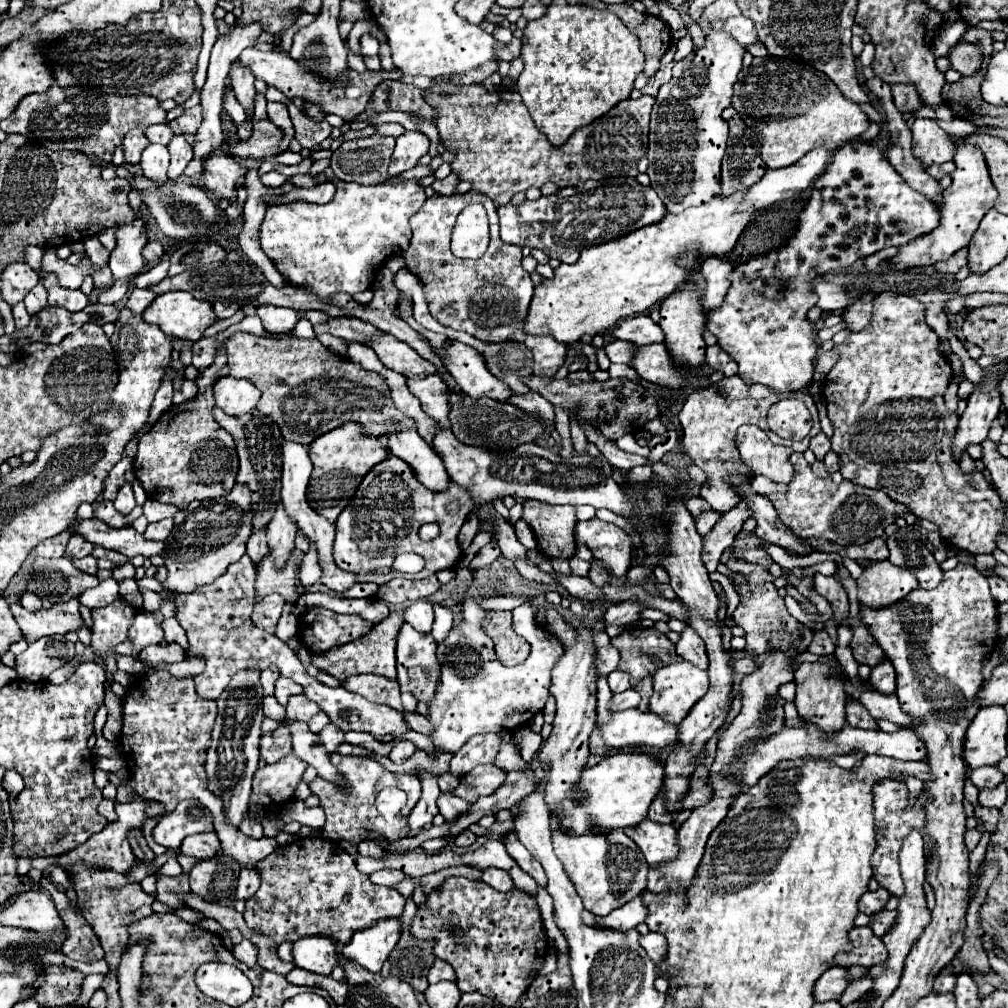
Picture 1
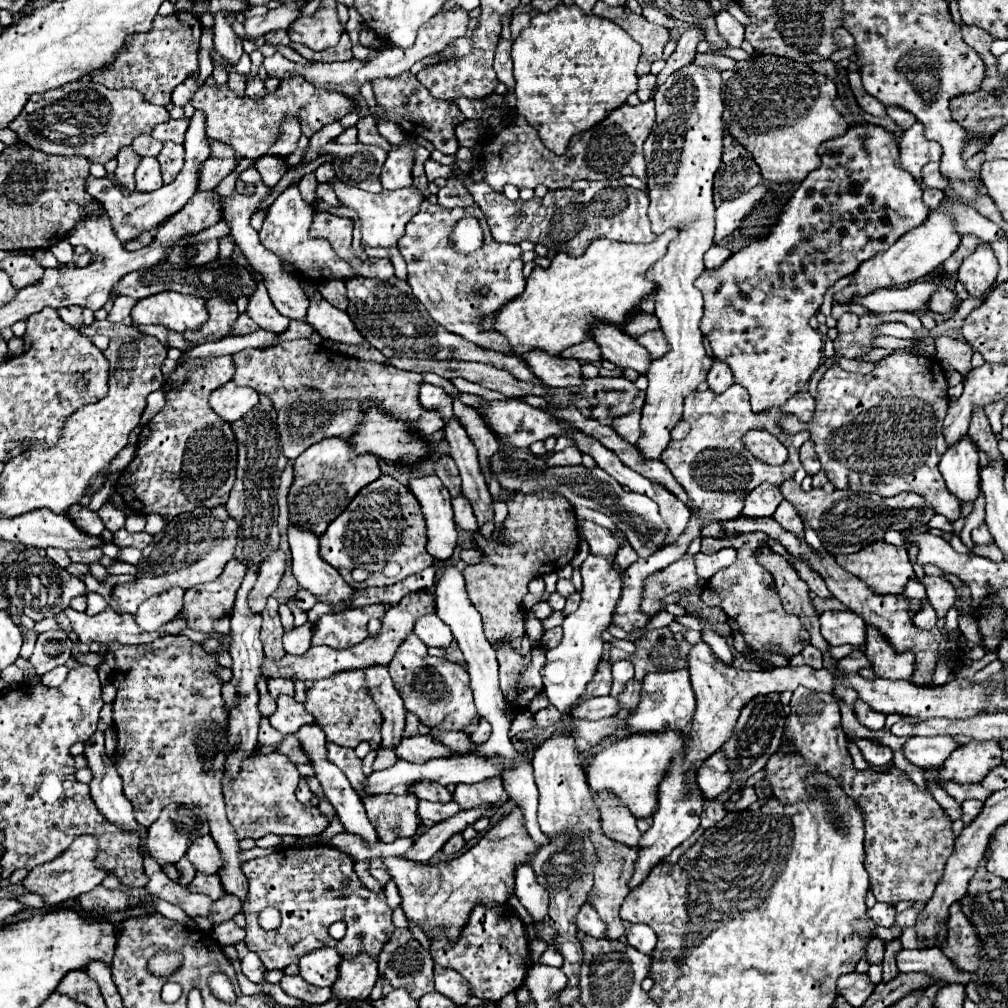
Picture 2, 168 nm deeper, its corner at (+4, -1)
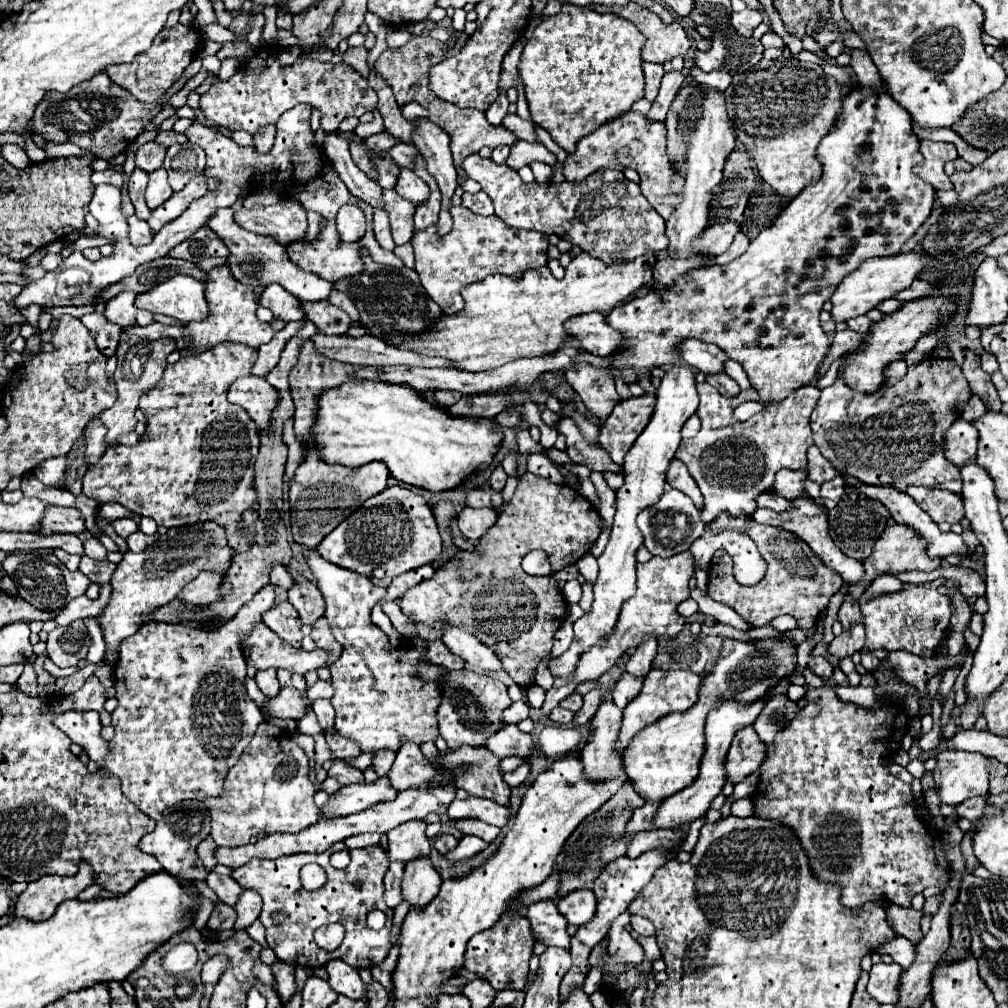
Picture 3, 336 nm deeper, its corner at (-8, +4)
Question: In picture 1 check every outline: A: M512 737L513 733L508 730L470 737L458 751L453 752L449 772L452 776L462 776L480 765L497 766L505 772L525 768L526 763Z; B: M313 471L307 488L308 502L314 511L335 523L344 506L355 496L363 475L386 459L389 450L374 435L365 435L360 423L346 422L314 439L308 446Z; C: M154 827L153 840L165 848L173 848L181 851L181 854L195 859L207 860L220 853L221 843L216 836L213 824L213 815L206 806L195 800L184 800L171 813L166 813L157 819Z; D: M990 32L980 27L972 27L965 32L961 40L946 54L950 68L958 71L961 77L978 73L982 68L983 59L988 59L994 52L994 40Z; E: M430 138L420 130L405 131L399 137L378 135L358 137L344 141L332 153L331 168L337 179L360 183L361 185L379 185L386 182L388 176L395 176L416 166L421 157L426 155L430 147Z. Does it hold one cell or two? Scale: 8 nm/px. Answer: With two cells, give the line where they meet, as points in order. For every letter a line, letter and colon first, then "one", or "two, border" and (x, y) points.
A: two, border (499, 733), (502, 743), (495, 757), (495, 765)
B: one
C: two, border (214, 832), (206, 831), (190, 834), (181, 841), (179, 847)
D: two, border (961, 40), (966, 39), (971, 42), (977, 42), (982, 47), (984, 58)
E: two, border (395, 138), (387, 166), (387, 173), (389, 175)

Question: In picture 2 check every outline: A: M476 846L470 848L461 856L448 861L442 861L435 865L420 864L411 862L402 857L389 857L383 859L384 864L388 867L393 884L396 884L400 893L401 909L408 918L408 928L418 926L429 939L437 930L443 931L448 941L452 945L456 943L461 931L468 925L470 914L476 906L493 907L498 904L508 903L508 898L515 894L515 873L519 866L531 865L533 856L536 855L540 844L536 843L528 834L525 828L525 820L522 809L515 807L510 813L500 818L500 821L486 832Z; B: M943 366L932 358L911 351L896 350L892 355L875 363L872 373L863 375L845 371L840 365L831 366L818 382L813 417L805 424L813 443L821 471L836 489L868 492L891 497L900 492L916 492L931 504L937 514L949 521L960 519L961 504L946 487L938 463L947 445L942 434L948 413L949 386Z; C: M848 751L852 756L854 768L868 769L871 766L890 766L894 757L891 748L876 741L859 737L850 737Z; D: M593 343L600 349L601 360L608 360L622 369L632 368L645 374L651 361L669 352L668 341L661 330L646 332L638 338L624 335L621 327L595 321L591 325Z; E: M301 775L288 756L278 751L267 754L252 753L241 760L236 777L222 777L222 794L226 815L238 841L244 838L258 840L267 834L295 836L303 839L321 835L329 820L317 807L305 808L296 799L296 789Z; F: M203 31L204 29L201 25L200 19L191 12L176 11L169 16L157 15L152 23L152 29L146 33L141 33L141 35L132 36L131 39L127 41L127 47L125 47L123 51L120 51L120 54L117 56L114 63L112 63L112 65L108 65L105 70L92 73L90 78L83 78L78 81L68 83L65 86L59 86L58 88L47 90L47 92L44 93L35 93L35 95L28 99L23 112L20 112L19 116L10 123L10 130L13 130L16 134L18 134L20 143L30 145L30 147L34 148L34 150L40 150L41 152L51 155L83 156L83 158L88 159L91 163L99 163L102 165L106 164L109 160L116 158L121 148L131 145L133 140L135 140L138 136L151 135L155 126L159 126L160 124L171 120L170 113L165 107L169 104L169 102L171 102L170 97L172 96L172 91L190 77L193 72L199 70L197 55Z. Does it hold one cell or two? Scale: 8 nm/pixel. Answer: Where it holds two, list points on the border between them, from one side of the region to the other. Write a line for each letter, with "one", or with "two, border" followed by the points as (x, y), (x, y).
A: one
B: one
C: two, border (850, 741), (859, 749), (862, 757), (870, 766)
D: two, border (635, 338), (635, 341), (647, 351), (651, 360)
E: one
F: two, border (89, 79), (108, 88), (133, 88), (144, 99), (164, 107)

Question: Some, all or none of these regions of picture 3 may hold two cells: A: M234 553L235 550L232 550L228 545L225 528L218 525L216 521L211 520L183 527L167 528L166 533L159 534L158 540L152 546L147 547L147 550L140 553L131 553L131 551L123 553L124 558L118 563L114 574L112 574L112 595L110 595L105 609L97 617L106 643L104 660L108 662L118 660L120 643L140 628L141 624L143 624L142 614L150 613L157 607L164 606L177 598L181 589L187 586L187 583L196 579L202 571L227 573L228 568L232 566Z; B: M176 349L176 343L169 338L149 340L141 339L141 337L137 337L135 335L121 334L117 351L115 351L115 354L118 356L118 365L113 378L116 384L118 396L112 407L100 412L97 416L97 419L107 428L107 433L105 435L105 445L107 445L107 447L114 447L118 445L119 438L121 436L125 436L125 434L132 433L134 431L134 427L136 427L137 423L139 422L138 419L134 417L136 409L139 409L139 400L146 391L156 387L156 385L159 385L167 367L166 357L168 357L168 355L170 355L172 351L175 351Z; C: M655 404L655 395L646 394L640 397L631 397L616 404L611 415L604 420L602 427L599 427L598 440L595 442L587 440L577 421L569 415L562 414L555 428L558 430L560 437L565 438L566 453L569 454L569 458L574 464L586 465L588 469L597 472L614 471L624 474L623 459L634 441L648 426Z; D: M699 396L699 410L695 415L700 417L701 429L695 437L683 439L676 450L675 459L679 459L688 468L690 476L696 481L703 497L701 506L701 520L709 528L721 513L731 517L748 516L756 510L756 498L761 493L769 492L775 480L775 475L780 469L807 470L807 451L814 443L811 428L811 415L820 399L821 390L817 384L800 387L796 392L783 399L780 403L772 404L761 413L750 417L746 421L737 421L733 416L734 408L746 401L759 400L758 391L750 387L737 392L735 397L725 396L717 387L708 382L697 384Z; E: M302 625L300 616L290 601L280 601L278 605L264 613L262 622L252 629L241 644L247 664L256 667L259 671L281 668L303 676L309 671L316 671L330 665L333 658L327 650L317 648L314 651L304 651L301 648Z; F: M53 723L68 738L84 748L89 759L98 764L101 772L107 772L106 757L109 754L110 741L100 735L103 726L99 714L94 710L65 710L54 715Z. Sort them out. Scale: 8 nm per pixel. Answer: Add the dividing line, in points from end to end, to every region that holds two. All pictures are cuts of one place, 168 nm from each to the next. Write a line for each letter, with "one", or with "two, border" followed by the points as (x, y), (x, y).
A: one
B: one
C: two, border (596, 441), (613, 461), (622, 464)
D: one
E: two, border (262, 622), (291, 646), (300, 648)
F: one

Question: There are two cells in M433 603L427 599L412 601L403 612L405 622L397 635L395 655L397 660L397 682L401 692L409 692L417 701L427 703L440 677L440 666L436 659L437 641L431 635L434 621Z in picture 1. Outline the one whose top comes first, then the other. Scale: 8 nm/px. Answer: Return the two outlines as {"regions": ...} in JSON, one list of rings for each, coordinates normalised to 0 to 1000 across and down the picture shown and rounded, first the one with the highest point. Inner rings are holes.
{"regions":[[[[424,594],[409,596],[407,600],[403,600],[400,607],[402,617],[409,620],[413,626],[419,628],[428,627],[431,616],[430,598]]],[[[400,617],[394,630],[392,650],[394,655],[394,677],[398,687],[406,687],[414,695],[424,697],[437,672],[437,661],[433,654],[434,636],[428,627],[413,626],[405,617]]]]}

